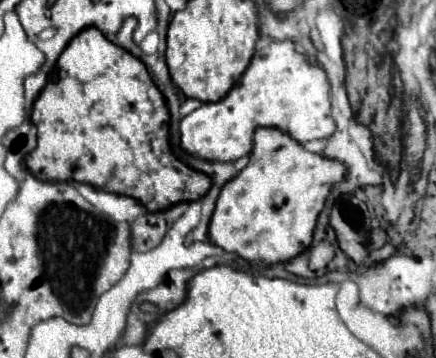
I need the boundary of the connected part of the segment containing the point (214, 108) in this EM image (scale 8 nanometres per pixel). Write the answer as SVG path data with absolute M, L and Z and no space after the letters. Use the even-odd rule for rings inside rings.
M259 40L247 70L231 92L219 102L201 104L201 108L181 120L181 148L203 160L233 162L251 152L251 136L259 126L277 128L299 144L329 138L335 132L327 76L323 68L311 66L307 58L295 50L291 40Z

